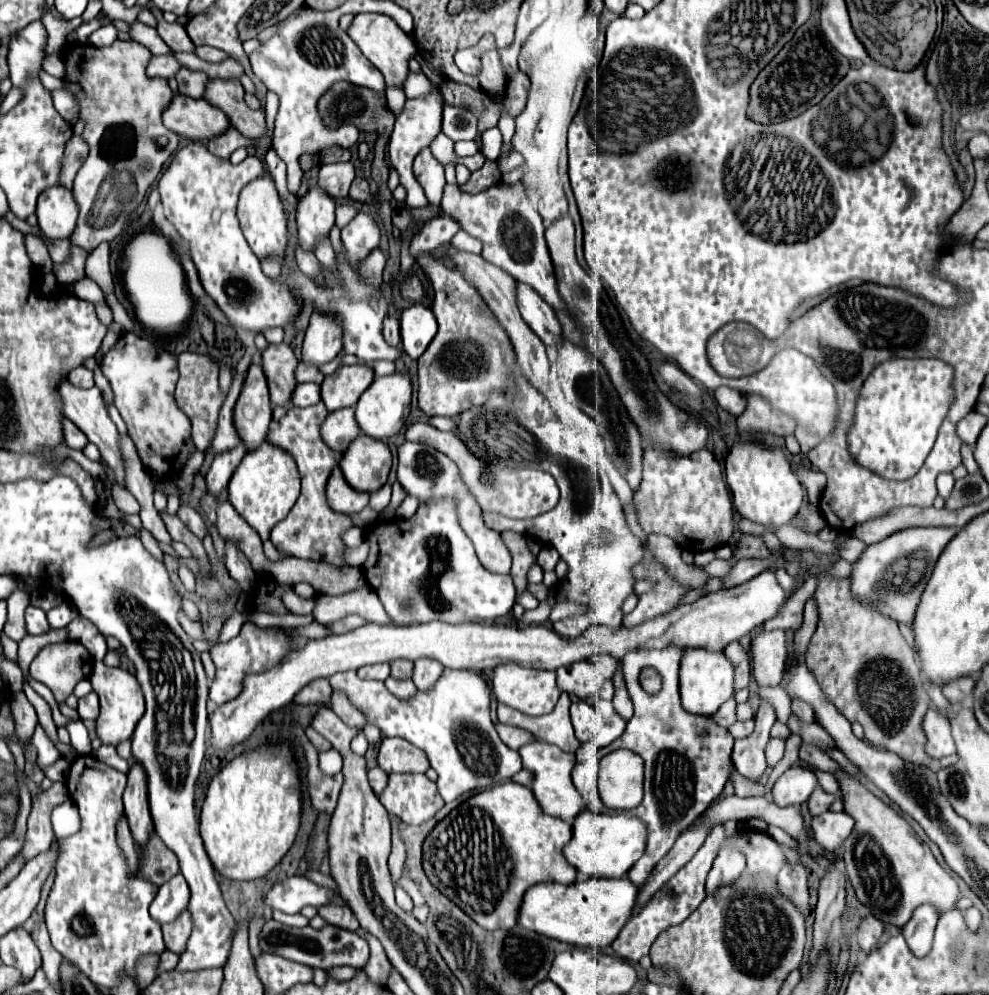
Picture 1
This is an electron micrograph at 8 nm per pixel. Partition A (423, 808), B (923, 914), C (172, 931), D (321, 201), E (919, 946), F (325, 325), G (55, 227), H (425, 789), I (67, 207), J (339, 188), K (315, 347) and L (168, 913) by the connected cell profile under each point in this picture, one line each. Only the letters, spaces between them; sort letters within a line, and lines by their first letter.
A H
B E
C
D
F K
G I
J
L

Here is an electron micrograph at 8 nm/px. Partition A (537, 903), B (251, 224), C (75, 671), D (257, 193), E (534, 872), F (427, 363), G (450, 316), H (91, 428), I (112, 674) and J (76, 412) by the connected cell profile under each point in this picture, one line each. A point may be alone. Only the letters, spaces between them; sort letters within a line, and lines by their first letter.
A
B D
C
E
F G
H J
I

